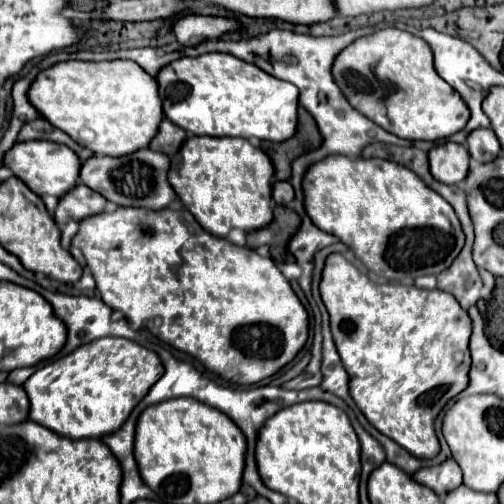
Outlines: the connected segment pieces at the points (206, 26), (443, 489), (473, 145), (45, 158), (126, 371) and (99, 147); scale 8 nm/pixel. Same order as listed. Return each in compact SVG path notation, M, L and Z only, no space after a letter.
M185 15L171 27L175 39L183 47L195 47L203 41L219 39L219 35L239 29L239 23L225 17L205 17L205 15Z
M447 459L441 465L419 469L417 473L413 473L413 479L421 485L427 485L439 497L443 497L445 493L461 485L461 469L453 459Z
M475 129L467 135L467 151L473 161L487 163L499 155L501 147L491 129Z
M25 141L25 143L15 143L5 155L3 155L3 165L13 171L17 179L21 179L33 193L37 195L55 195L61 197L65 195L71 187L75 187L77 177L79 177L79 157L65 145L51 143L51 141Z
M105 337L99 341L91 341L77 347L65 357L49 361L23 383L23 389L29 397L29 419L69 439L99 439L103 437L103 433L111 433L111 429L119 429L119 425L123 425L137 401L145 397L147 389L161 375L163 365L159 361L159 355L129 339Z
M63 61L43 69L29 87L31 105L95 155L127 155L149 145L163 117L155 79L133 61Z

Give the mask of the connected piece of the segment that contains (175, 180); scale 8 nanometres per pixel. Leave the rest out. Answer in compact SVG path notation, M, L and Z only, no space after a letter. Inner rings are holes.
M189 137L179 147L179 155L173 157L167 179L203 229L217 237L227 237L233 227L253 231L269 225L273 165L259 147L251 145L247 139ZM179 155L183 167L177 161Z

